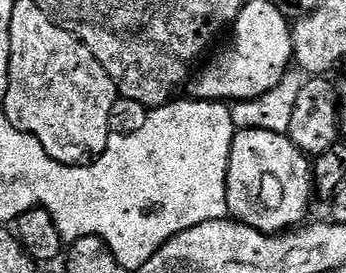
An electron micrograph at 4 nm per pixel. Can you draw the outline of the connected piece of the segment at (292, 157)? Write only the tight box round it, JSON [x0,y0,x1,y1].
[226,129,316,233]

